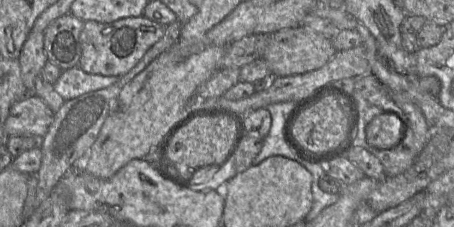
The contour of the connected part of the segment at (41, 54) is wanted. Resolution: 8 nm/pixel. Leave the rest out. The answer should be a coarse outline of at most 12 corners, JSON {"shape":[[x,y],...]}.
{"shape":[[31,31],[18,58],[29,93],[48,61],[44,32]]}

